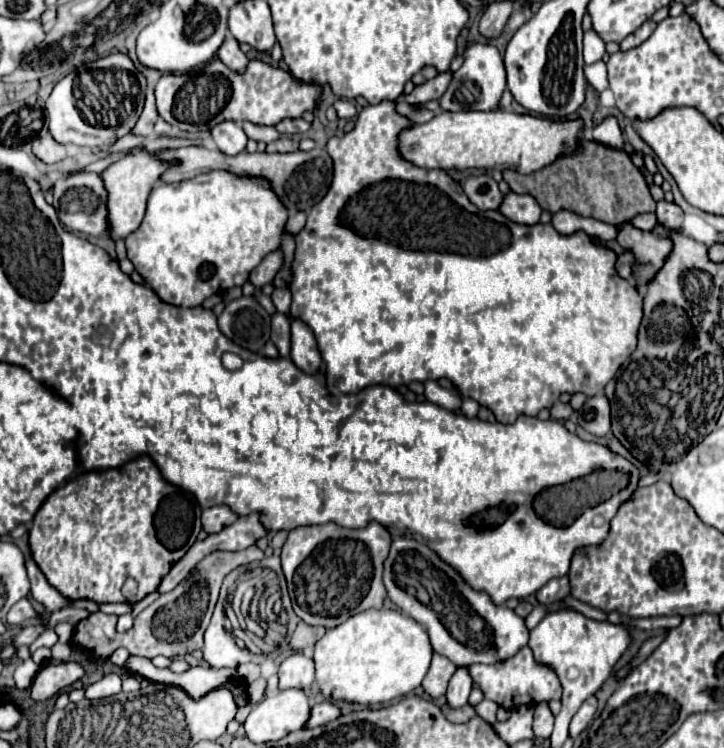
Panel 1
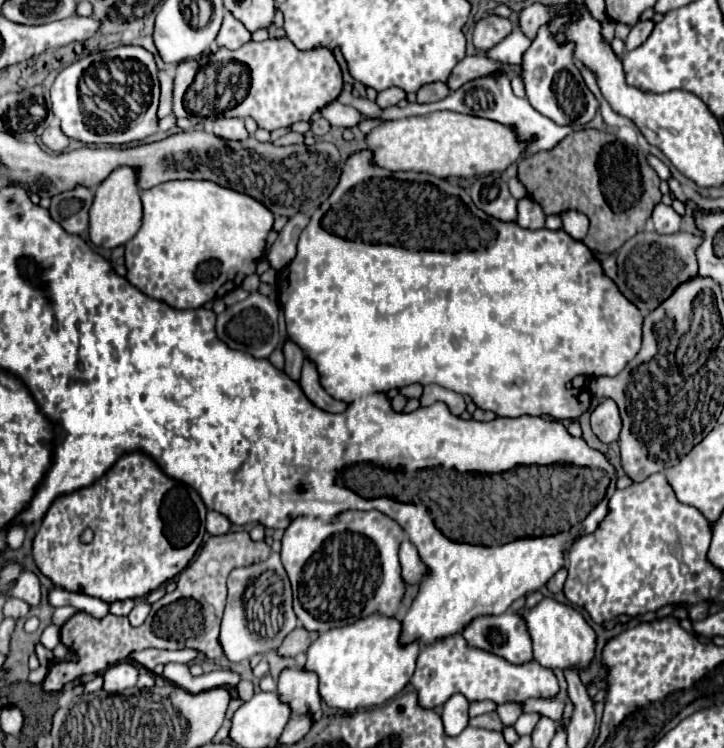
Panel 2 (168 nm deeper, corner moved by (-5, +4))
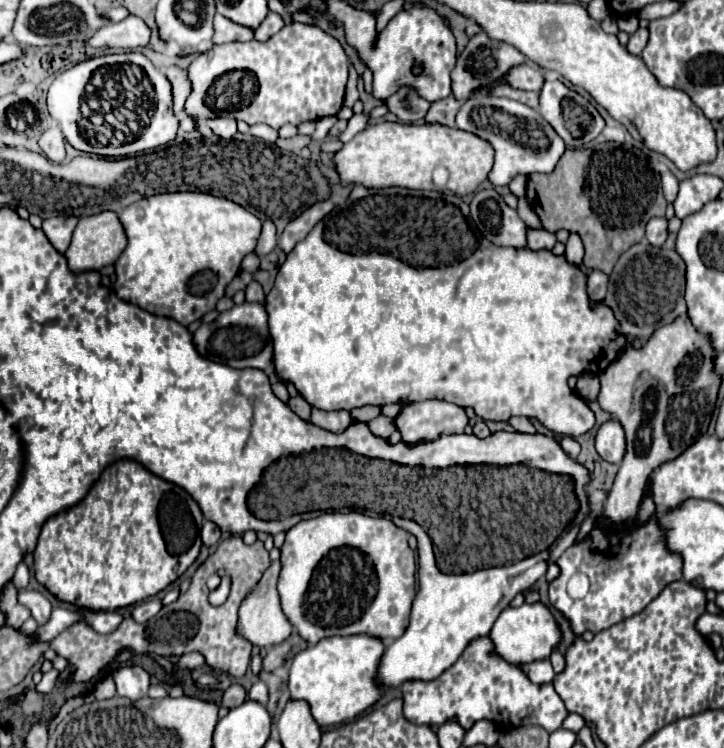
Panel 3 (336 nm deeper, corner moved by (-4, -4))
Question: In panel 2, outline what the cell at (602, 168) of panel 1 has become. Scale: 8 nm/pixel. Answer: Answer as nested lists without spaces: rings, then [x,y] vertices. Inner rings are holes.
[[[595,128],[569,134],[549,152],[521,158],[519,180],[547,216],[567,210],[583,212],[591,220],[585,246],[599,254],[613,254],[625,240],[643,232],[655,204],[663,196],[659,192],[659,176],[649,166],[647,156],[615,134]]]

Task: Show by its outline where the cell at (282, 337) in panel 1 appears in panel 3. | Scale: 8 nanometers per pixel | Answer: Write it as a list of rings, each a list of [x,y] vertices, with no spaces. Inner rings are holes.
[[[296,394],[296,396],[290,396],[290,400],[288,400],[288,406],[302,418],[302,420],[308,420],[310,418],[310,404],[300,396],[300,394]]]

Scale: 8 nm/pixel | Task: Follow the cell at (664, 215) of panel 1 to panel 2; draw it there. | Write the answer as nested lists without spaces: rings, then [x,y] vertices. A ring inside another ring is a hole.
[[[663,202],[655,206],[651,220],[653,220],[655,232],[659,234],[675,234],[679,232],[679,226],[681,226],[681,216],[671,206],[665,206]]]

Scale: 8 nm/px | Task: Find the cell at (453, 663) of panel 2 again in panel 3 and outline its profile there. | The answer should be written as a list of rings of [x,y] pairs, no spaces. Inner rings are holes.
[[[480,636],[472,640],[462,656],[434,680],[408,680],[402,684],[404,716],[412,724],[440,726],[450,718],[456,718],[466,730],[476,720],[492,720],[502,728],[516,728],[524,724],[540,724],[546,732],[554,732],[562,726],[568,710],[552,684],[534,684],[524,672],[508,664],[496,654],[492,640]]]

